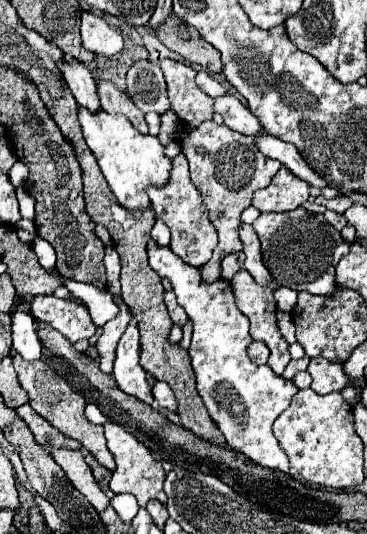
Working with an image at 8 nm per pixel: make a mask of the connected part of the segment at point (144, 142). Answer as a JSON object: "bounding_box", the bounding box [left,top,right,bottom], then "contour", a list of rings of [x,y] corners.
{"bounding_box":[77,107,171,209],"contour":[[[79,107],[77,117],[83,129],[83,137],[91,153],[95,155],[103,177],[107,179],[111,191],[115,193],[117,201],[129,209],[145,209],[149,207],[149,197],[145,193],[147,185],[165,185],[169,181],[169,165],[171,159],[163,155],[163,145],[157,137],[141,135],[125,115],[109,115],[107,111],[91,113],[89,109]]]}

